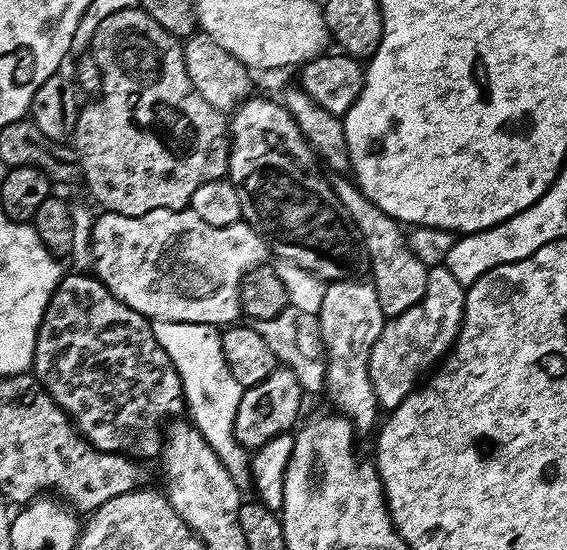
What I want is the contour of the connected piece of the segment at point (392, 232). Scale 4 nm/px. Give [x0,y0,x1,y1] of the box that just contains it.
[330,177,428,317]

